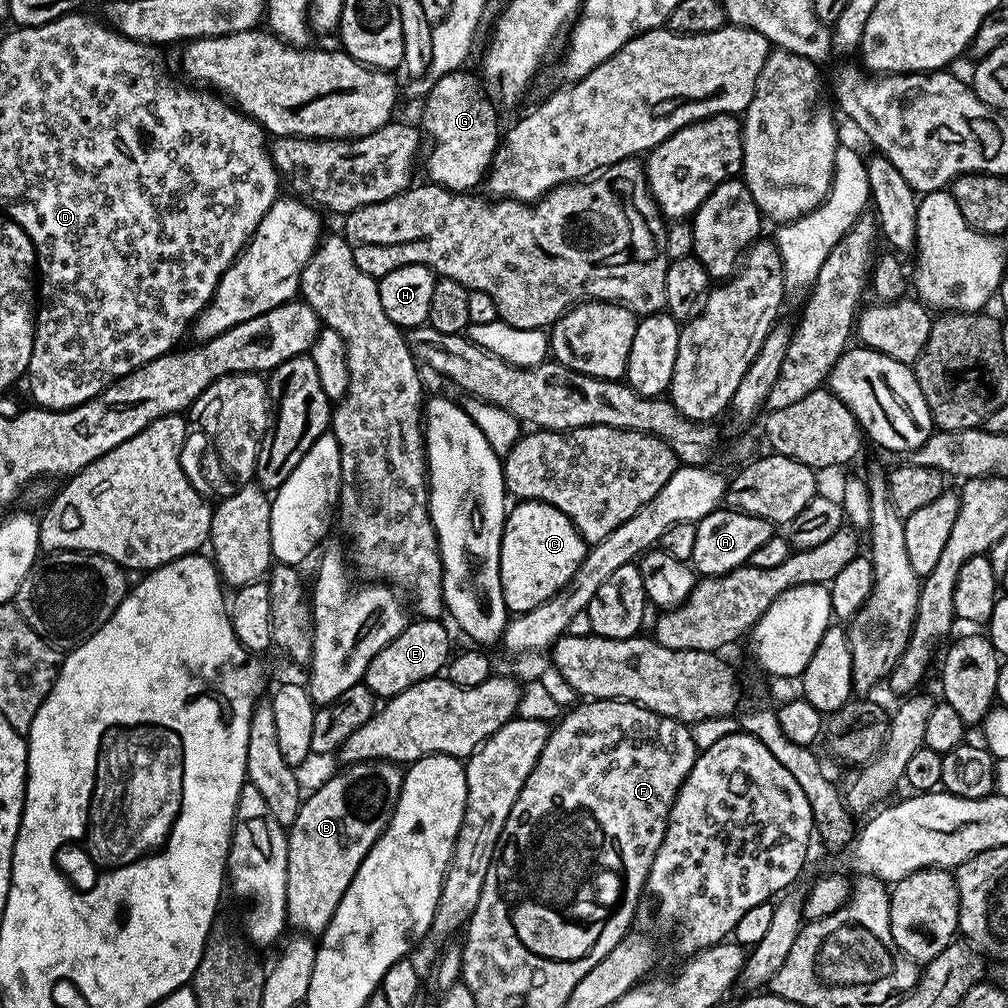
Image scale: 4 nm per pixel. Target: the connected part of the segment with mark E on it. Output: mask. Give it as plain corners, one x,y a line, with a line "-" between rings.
416,618
407,624
366,666
366,674
362,683
367,686
377,698
397,696
402,690
414,686
418,682
430,679
431,676
440,676
445,671
450,659
448,652
448,632
440,625
436,618

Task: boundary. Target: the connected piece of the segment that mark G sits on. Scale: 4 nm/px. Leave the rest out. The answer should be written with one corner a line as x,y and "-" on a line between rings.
469,70
451,72
442,78
423,97
424,124
422,132
432,145
428,157
423,157
422,168
428,171
427,179
451,192
471,193
481,187
487,177
492,159
502,139
502,127
496,117
497,105
486,91
481,77

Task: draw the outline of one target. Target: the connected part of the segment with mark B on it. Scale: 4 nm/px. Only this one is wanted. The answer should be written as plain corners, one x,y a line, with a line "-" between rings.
360,760
356,764
344,766
341,769
341,772
337,776
330,777
321,788
316,788
309,796
307,793
303,797
300,809
298,810
298,818
294,818
291,828
287,829
288,869
286,870
286,910
288,911
288,924
291,927
296,927
295,931
300,934
323,934
326,926
330,926
330,922
334,918
334,910
338,910
338,902
342,902
342,894
346,894
346,886
350,886
354,874
358,874
358,866
362,866
362,858
366,858
366,854
370,854
370,846
374,846
374,842
378,842
378,838
386,830
386,826
398,806
398,798
402,790
404,772
401,765
392,764
389,760

